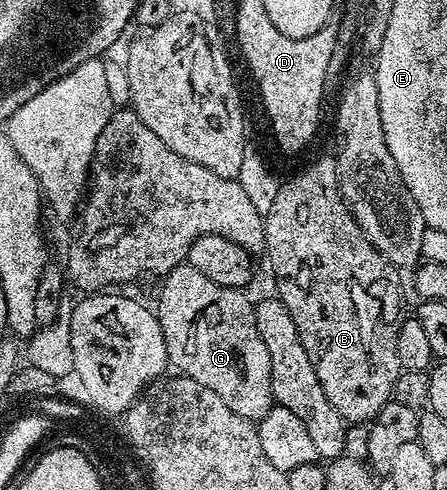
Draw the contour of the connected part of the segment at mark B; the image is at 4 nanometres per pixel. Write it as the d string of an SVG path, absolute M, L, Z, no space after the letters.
M334 160L319 161L308 169L300 171L296 177L291 177L282 182L277 191L276 199L263 219L263 248L265 258L271 264L275 272L275 285L279 300L289 307L289 315L299 332L301 347L305 347L305 355L309 355L309 363L313 363L313 371L317 371L317 379L325 391L325 399L333 403L333 407L348 423L370 423L374 421L379 412L386 407L387 402L392 400L395 385L399 382L399 360L397 359L397 335L401 324L399 317L399 285L391 278L392 270L386 259L378 253L369 243L369 239L361 231L361 227L353 219L353 215L347 209L343 196L339 193L339 172L335 169Z

